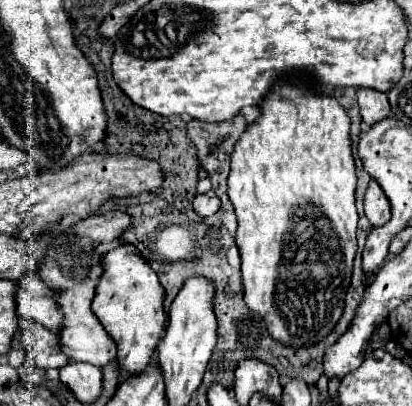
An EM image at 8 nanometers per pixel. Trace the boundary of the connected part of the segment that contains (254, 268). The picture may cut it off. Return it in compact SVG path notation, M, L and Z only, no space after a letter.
M280 83L276 89L270 91L266 97L266 103L260 105L262 115L248 125L248 129L238 139L232 163L230 163L230 177L228 177L228 197L234 205L238 229L236 229L236 245L240 249L242 257L242 279L244 279L244 303L260 313L260 317L266 323L266 329L270 331L272 339L278 339L278 343L286 343L286 347L312 347L314 343L320 343L330 331L334 331L336 323L340 321L344 313L344 297L350 287L352 277L352 261L356 257L356 229L358 229L358 213L356 213L356 169L354 169L354 157L350 149L350 117L346 111L338 105L336 99L308 91L304 87L294 87L294 83Z

